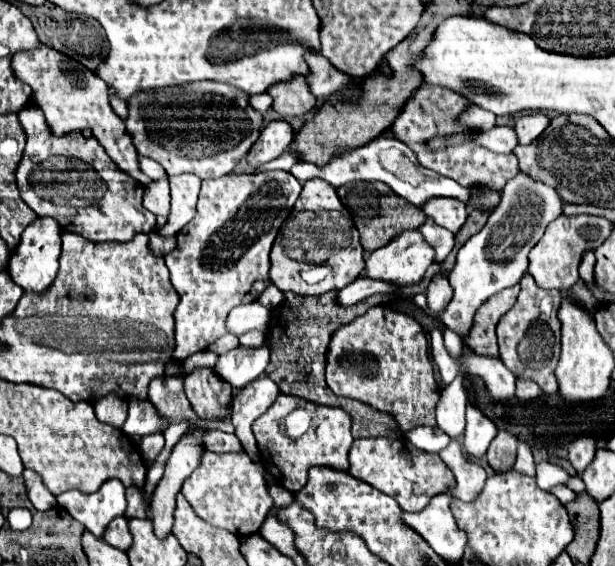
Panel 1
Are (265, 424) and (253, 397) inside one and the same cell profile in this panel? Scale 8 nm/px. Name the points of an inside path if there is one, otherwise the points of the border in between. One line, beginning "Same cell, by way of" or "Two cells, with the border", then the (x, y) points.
Two cells, with the border (259, 463), (260, 449), (258, 449), (258, 441), (254, 437), (252, 425), (260, 415), (263, 415), (272, 406), (272, 403), (274, 403), (280, 393)

